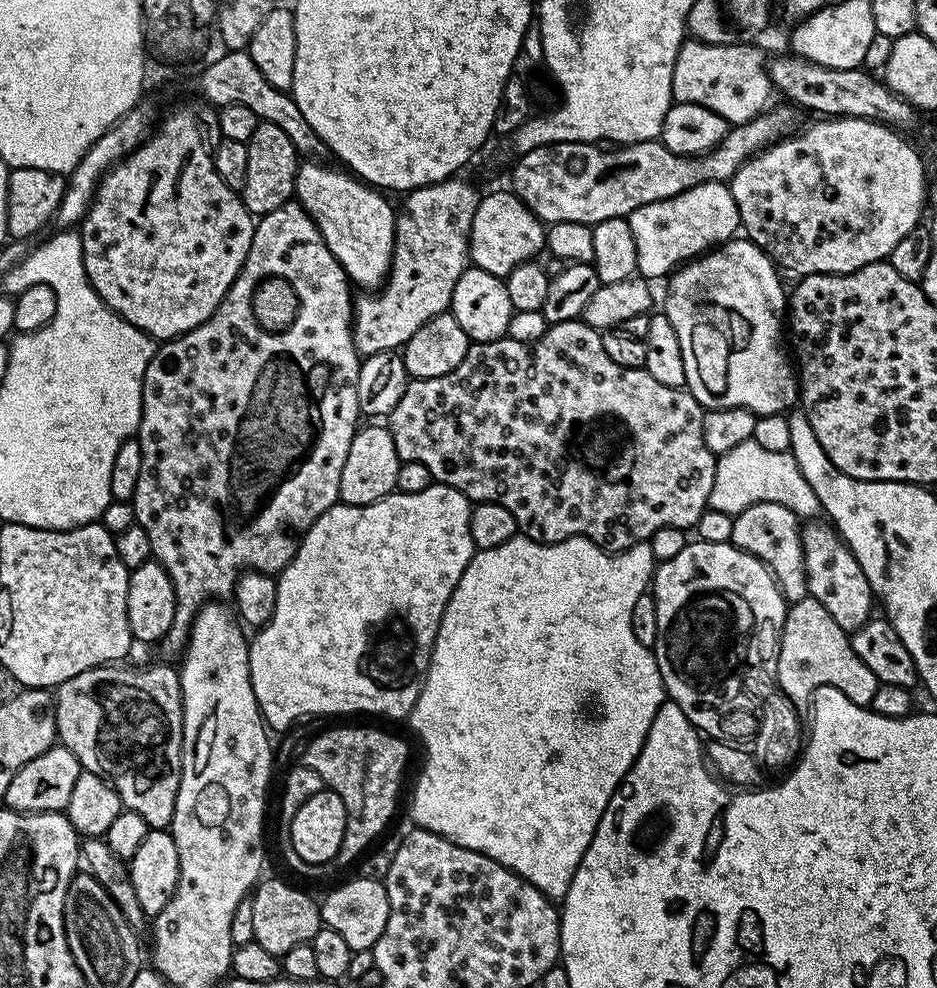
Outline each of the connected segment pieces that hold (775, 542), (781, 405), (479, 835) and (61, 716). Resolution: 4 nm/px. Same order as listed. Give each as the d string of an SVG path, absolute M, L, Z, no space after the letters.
M774 502L750 506L737 514L732 522L732 545L758 558L772 571L772 577L789 605L802 602L802 598L809 596L801 531L801 517L794 515L786 506Z
M733 238L728 241L726 244L720 245L718 250L713 250L710 252L704 253L703 256L696 257L695 260L688 261L687 264L680 265L679 268L676 269L675 272L672 273L670 279L667 281L668 284L668 297L664 300L664 308L662 308L663 315L668 316L670 318L670 326L674 326L674 334L678 334L678 346L682 346L682 362L686 362L686 388L687 391L691 392L692 397L696 399L700 407L705 410L723 410L725 408L745 408L746 410L750 410L751 412L755 412L757 417L762 416L778 416L784 413L787 413L789 409L793 407L797 403L798 400L798 376L794 371L793 361L790 359L788 361L788 356L784 353L784 348L780 345L780 319L785 319L786 316L786 288L784 292L784 288L780 285L780 276L781 273L778 271L777 265L773 264L772 259L766 255L765 252L761 250L756 244L752 243L751 240L747 238Z
M517 534L510 542L502 542L502 546L482 548L473 555L471 562L466 566L466 570L458 582L458 586L454 590L454 594L450 594L450 602L442 614L442 622L438 626L438 634L436 635L434 650L430 658L430 666L424 676L424 685L418 694L416 705L412 707L410 713L412 728L420 735L420 740L424 743L424 752L428 755L428 761L424 764L424 773L421 774L420 781L417 782L416 789L412 792L410 815L415 827L430 830L466 850L478 850L478 854L486 854L486 858L494 858L494 862L498 862L502 866L506 866L514 874L526 878L526 882L530 882L530 886L538 886L538 890L542 890L542 894L546 894L549 900L553 902L563 901L564 896L570 890L570 882L574 878L574 874L594 838L594 830L598 830L598 822L602 818L602 814L606 810L614 790L622 782L622 778L626 778L630 766L634 766L634 762L646 742L646 734L650 730L650 722L654 722L654 714L658 714L658 710L664 705L666 699L664 683L656 665L653 649L642 646L642 642L638 642L638 638L634 638L634 626L630 626L630 610L634 610L634 602L638 602L638 598L649 591L653 571L654 561L652 559L651 543L635 544L634 547L627 548L625 552L613 554L607 552L604 548L598 547L593 540L589 540L586 536L575 536L557 544L539 544L528 539L523 534Z
M152 664L149 668L120 667L124 666L91 668L55 689L56 735L59 743L78 758L83 771L98 774L111 784L127 811L142 814L149 829L164 830L172 823L180 781L184 709L180 701L180 673L168 664Z

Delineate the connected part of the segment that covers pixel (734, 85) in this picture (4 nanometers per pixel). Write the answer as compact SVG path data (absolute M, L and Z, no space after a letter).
M685 39L678 50L678 58L674 62L674 82L672 98L678 104L697 104L706 106L706 110L714 110L714 114L722 114L730 126L750 122L755 116L769 107L768 99L774 96L772 80L768 77L768 64L764 52L755 48L755 43L747 44L704 44L701 40Z

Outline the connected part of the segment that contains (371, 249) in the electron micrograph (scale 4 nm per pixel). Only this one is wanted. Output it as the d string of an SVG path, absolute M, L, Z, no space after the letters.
M324 162L301 163L296 171L295 199L318 226L330 254L334 254L349 281L357 289L364 288L360 290L379 289L392 268L397 209L394 204L392 208L383 191L339 167L328 166Z

